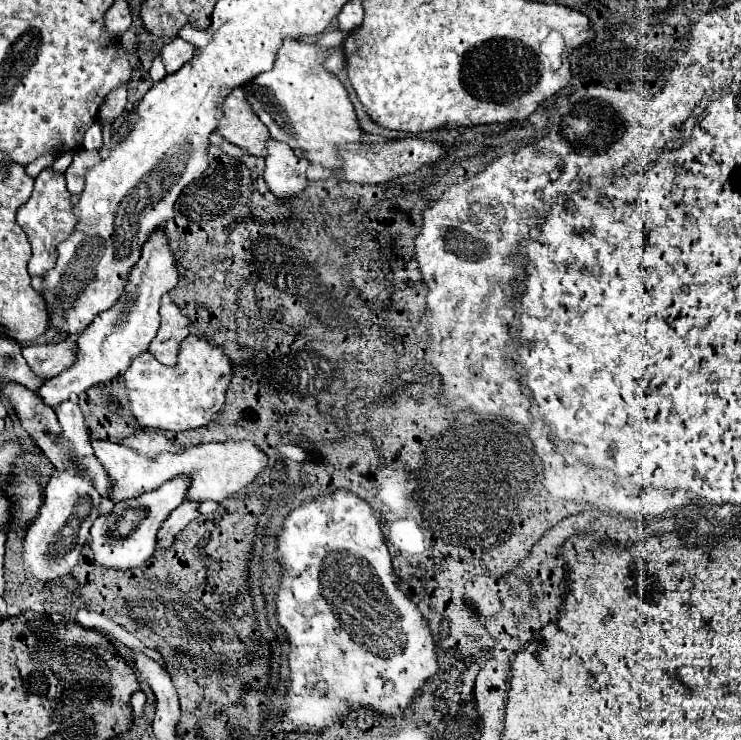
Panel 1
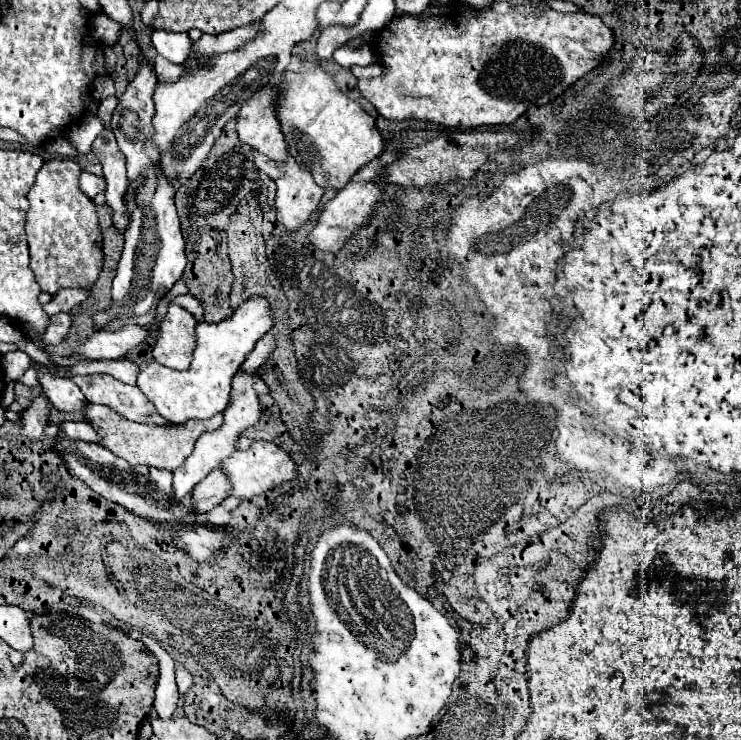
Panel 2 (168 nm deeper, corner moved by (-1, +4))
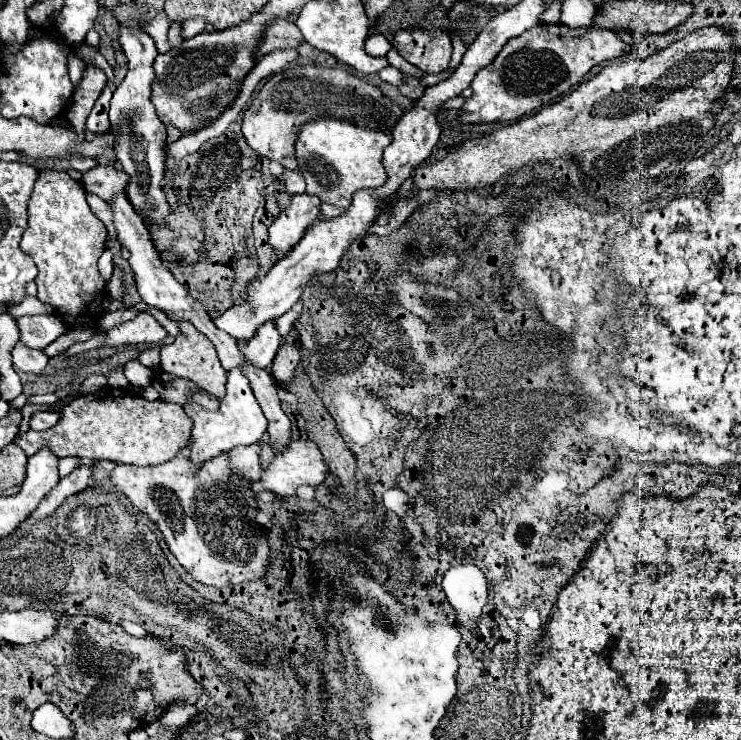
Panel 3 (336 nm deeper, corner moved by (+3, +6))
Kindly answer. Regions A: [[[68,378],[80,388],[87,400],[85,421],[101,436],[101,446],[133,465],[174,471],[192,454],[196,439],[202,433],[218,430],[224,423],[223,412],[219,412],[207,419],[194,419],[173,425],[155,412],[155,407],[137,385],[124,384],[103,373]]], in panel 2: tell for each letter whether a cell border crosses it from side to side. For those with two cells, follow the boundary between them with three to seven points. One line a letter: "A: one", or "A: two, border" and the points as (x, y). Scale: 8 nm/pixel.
A: two, border (87, 403), (107, 405), (133, 421), (171, 425)

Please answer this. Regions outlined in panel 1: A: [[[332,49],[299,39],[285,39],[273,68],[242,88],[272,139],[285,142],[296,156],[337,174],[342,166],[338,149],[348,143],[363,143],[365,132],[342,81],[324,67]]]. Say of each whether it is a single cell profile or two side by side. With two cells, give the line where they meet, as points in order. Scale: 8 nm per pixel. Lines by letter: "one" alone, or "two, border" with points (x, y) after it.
A: one

